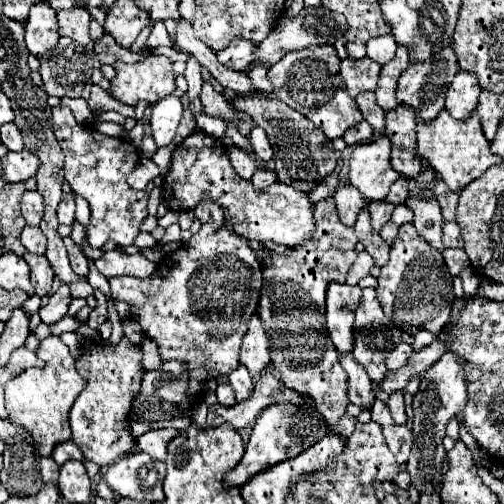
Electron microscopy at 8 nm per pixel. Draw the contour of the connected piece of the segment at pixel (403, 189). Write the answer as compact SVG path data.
M401 177L401 179L397 179L397 183L391 185L387 201L393 205L401 205L401 203L405 203L405 197L407 197L407 181L403 181L403 177Z

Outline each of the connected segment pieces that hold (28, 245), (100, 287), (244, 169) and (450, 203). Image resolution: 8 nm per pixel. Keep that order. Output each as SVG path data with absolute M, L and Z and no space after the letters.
M25 227L21 233L21 243L29 253L35 253L35 255L43 255L47 247L47 239L43 237L39 227Z
M89 263L89 283L95 291L101 291L107 299L111 297L111 291L109 291L109 281L95 269L93 263Z
M231 145L227 149L227 155L229 155L229 161L231 161L233 169L237 171L237 175L243 177L243 179L251 179L253 171L255 171L253 159L247 153L243 153L239 147L235 147L235 145Z
M439 179L435 189L433 189L435 197L439 199L439 205L441 205L441 213L443 213L443 219L445 221L453 221L455 219L455 207L457 207L457 199L459 199L459 193L451 193L447 189L447 185Z

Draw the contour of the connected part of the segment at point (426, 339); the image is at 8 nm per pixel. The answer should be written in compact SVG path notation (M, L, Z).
M419 329L419 331L415 333L413 349L415 349L415 351L421 351L421 349L423 349L423 347L427 347L433 339L435 339L435 335L433 335L433 333L429 333L429 331L425 331L425 329Z

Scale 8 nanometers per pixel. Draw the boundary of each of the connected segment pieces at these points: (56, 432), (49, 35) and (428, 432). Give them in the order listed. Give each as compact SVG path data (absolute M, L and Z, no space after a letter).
M45 337L37 349L37 357L45 361L43 369L27 369L19 377L5 385L5 401L9 419L15 425L27 429L33 437L33 445L39 455L49 457L53 447L71 437L69 411L85 387L85 379L75 369L75 359L71 357L67 345L59 337Z
M47 3L33 5L25 27L25 43L29 53L41 59L57 45L57 41L57 13Z
M443 353L443 357L433 363L419 385L419 391L413 395L413 449L407 461L407 473L411 475L411 485L419 493L435 493L441 485L443 461L445 461L445 427L455 419L467 403L467 385L463 361L455 353Z

